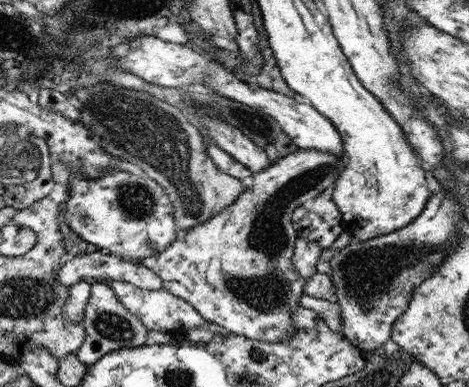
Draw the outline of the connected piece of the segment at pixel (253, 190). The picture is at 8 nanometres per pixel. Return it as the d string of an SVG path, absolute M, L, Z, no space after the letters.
M298 149L295 152L291 152L288 156L272 163L270 168L262 172L253 173L254 185L251 188L247 188L236 201L232 202L232 205L222 209L222 212L210 218L210 220L206 220L203 224L195 225L190 231L179 233L175 243L170 244L161 254L158 253L157 256L150 256L150 258L136 261L136 263L142 264L142 266L146 266L150 271L153 271L163 280L164 289L191 304L196 309L196 312L199 312L209 323L218 326L218 328L223 328L227 333L234 333L248 339L269 341L270 343L286 341L286 337L292 337L292 333L297 329L293 323L293 313L301 308L301 296L305 294L306 286L306 280L299 277L296 274L296 270L294 270L294 266L292 266L292 255L296 245L297 234L296 230L294 230L294 224L291 223L291 216L296 208L307 206L323 190L333 186L336 180L338 180L340 173L346 170L348 163L349 158L347 155L339 157L328 151Z

